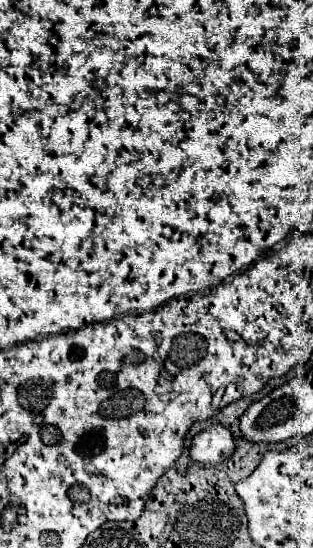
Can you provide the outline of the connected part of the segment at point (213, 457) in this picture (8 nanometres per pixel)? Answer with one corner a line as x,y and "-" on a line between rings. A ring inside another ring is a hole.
214,424
212,428
204,430
192,440
190,456
204,466
216,466
224,460
228,460
234,452
234,438
232,434
222,426

